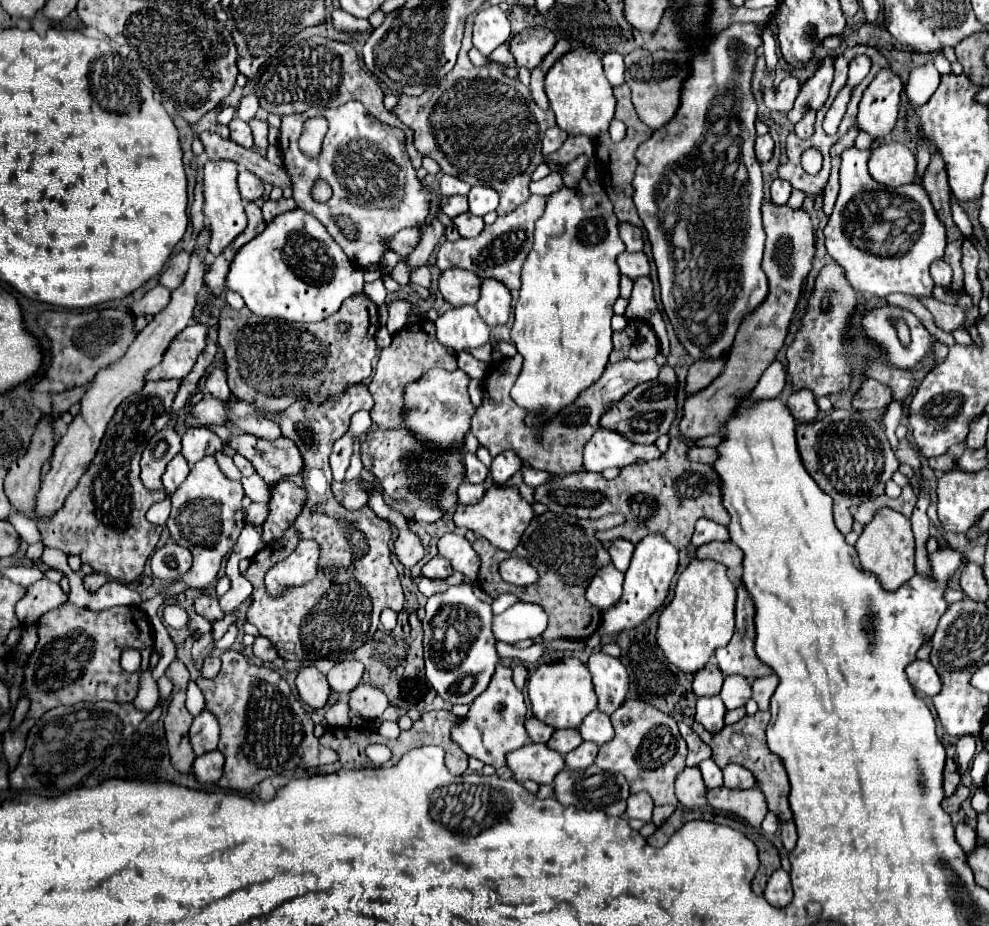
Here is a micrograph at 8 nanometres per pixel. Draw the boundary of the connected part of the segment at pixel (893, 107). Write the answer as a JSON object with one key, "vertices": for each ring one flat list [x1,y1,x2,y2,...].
{"vertices":[[889,67,881,69,861,97,857,115,859,129,867,131,875,139,891,133,899,113,901,91,903,81,899,79,899,75]]}

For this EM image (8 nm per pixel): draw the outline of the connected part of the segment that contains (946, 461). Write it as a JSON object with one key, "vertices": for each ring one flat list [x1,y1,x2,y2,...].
{"vertices":[[945,453,945,455,941,455,941,457,929,459,929,467,935,469,935,471,939,471,939,473,943,473,943,471,955,469,957,465,955,465,955,457,953,457,951,453]]}

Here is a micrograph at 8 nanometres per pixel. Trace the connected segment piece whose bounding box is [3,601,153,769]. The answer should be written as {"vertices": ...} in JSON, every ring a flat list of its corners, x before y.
{"vertices":[[63,603,57,609,47,611,37,621,39,641,35,651,25,663,23,691,29,697,29,717,25,725,15,731,3,733,3,753,13,769,25,749,25,737,39,717,59,705,75,705,79,701,133,701,139,687,139,675,127,673,119,665,119,657,125,649,133,647,141,653,141,669,149,667,153,649,153,627,149,619,137,607,111,607,107,611,91,611,73,603]]}

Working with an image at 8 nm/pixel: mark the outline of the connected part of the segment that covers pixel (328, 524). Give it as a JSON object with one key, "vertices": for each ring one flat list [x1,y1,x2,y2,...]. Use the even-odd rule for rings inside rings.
{"vertices":[[363,383,349,385,345,393,339,393,339,397,329,397,321,405,311,403,307,397,299,397,279,415,265,413,241,399,217,401,217,397,209,397,209,393,205,393,203,399,193,407,193,413,197,417,195,423,199,425,227,425,229,413,237,413,237,417,269,415,269,419,277,421,277,425,281,427,283,437,291,439,297,449,301,449,301,457,305,457,305,469,301,473,303,489,307,491,305,509,301,511,297,521,293,521,293,525,283,533,279,543,259,551,253,557,249,569,245,571,245,579,249,579,253,585,253,601,247,609,247,621,253,623,259,633,273,643,281,659,341,661,373,637,379,627,379,615,383,609,403,609,403,589,399,583,397,569,391,565,389,559,389,523,381,519,371,507,357,511,345,509,341,503,335,501,331,493,333,477,329,467,329,455,333,443,347,433,349,419,355,411,371,407,373,397],[301,539,313,539,319,545,321,555,317,563,317,575,313,581,287,591,283,597,271,599,265,593,263,577,275,563,287,559]]}

